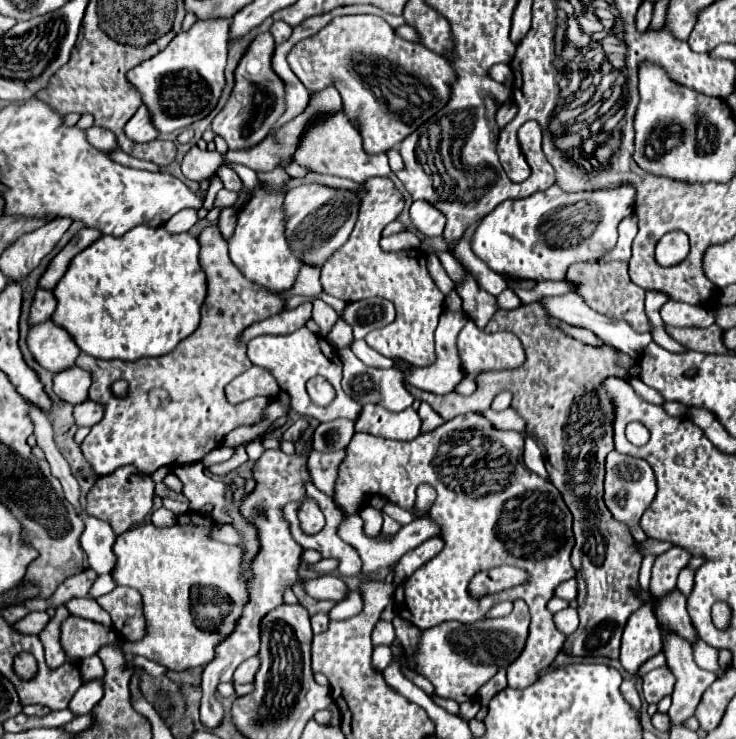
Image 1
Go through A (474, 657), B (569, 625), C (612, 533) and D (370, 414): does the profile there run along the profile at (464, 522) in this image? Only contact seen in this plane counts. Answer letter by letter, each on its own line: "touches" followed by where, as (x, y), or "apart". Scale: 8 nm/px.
A: touches (526, 638)
B: touches (557, 628)
C: touches (571, 523)
D: touches (387, 437)

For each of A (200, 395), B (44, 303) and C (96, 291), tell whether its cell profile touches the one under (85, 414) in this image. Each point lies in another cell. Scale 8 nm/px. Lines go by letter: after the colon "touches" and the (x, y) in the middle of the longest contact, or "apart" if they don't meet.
A: touches (103, 409)
B: apart
C: apart

